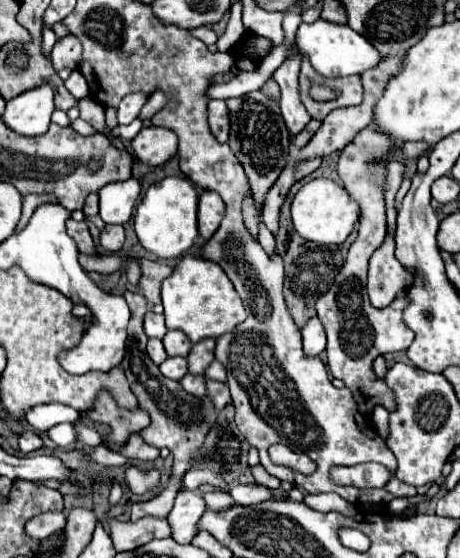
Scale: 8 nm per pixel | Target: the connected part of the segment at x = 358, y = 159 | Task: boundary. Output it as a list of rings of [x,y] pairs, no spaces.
[[[375,124],[363,128],[353,140],[351,144],[345,146],[345,150],[339,156],[337,162],[337,174],[343,180],[345,190],[359,202],[361,206],[361,222],[359,222],[359,236],[355,238],[355,242],[349,248],[349,254],[345,258],[343,268],[339,270],[341,274],[335,278],[335,282],[329,286],[327,292],[323,292],[317,302],[317,316],[325,326],[327,332],[327,358],[329,358],[329,370],[335,378],[343,380],[345,386],[353,392],[357,404],[359,404],[359,412],[363,416],[373,416],[375,406],[383,406],[387,412],[395,410],[395,396],[387,390],[385,382],[381,378],[375,376],[373,372],[373,360],[385,352],[401,352],[407,350],[415,338],[415,332],[407,328],[407,324],[403,322],[403,310],[407,308],[407,296],[405,294],[398,295],[395,300],[383,309],[373,308],[367,292],[365,292],[365,284],[367,284],[367,266],[369,266],[369,258],[371,254],[377,250],[377,246],[383,242],[385,234],[387,234],[387,216],[385,216],[385,196],[383,196],[383,182],[385,182],[385,164],[389,162],[387,156],[399,150],[399,142],[393,140],[391,136],[383,134],[381,130],[375,128]]]

